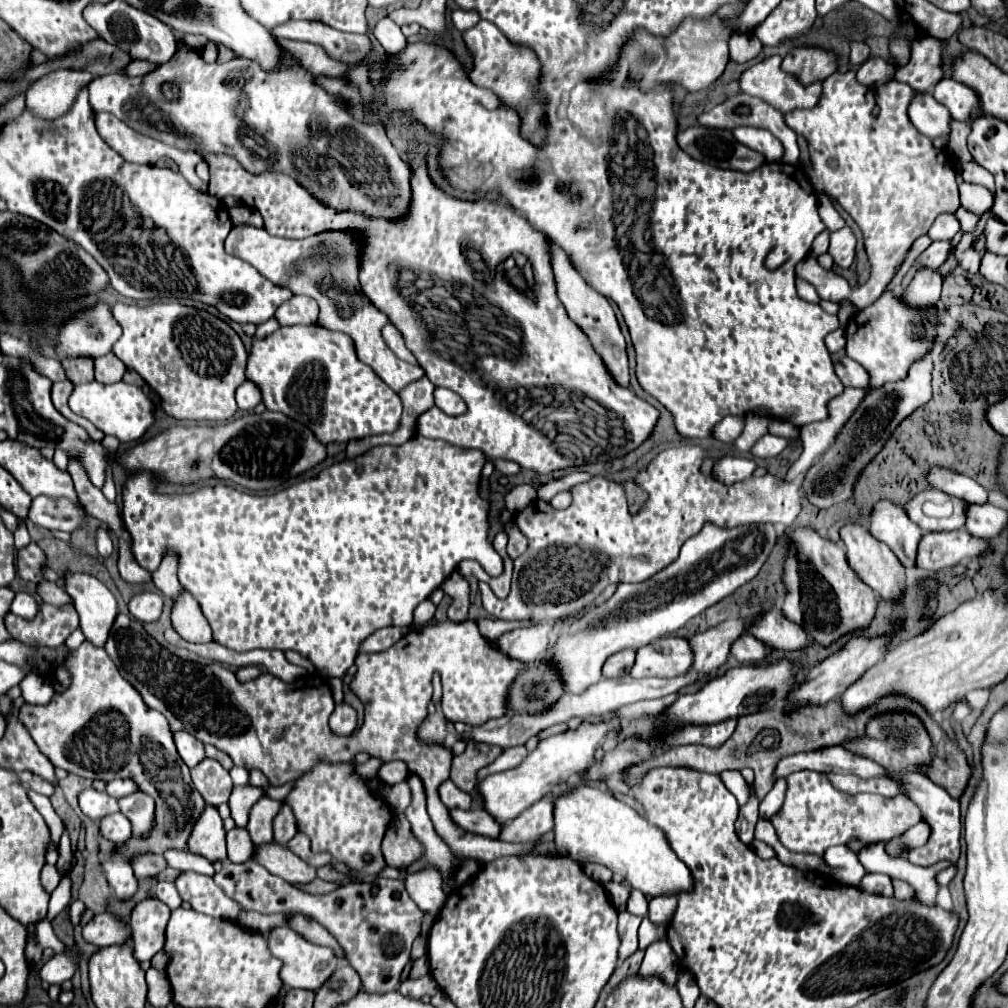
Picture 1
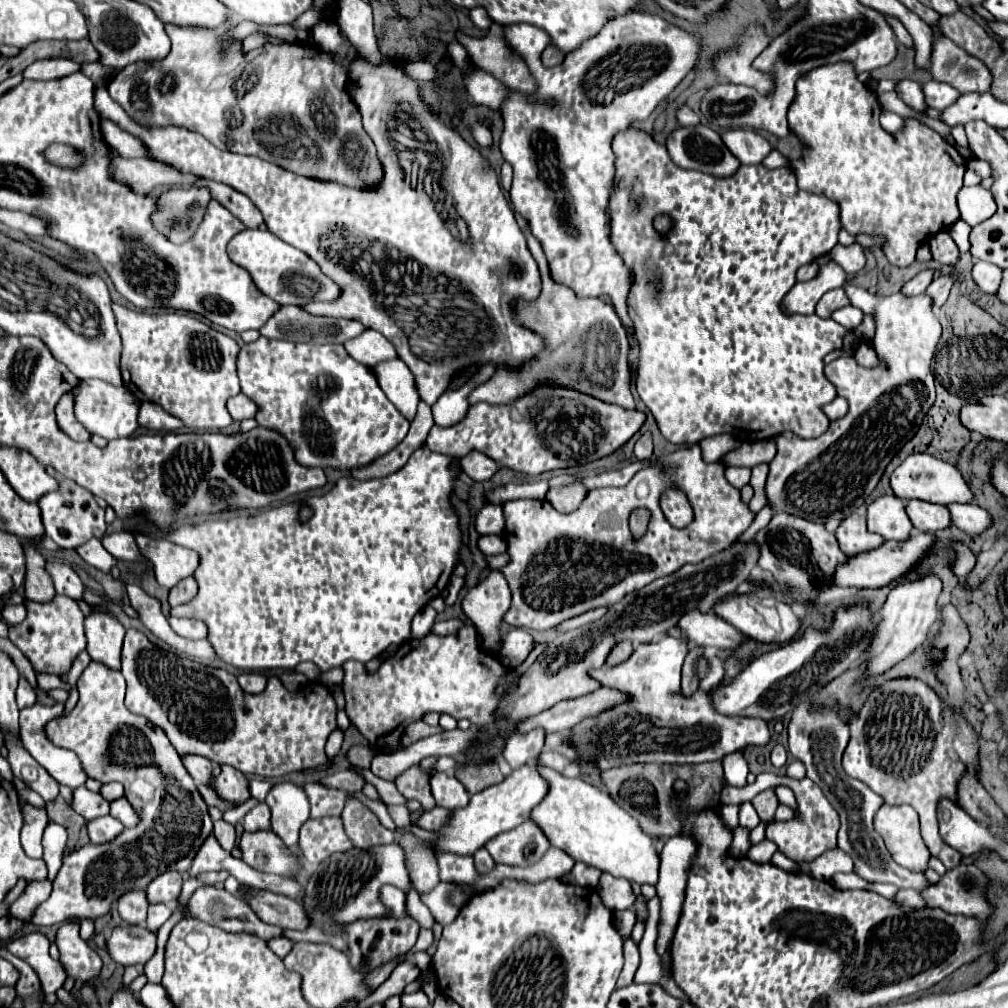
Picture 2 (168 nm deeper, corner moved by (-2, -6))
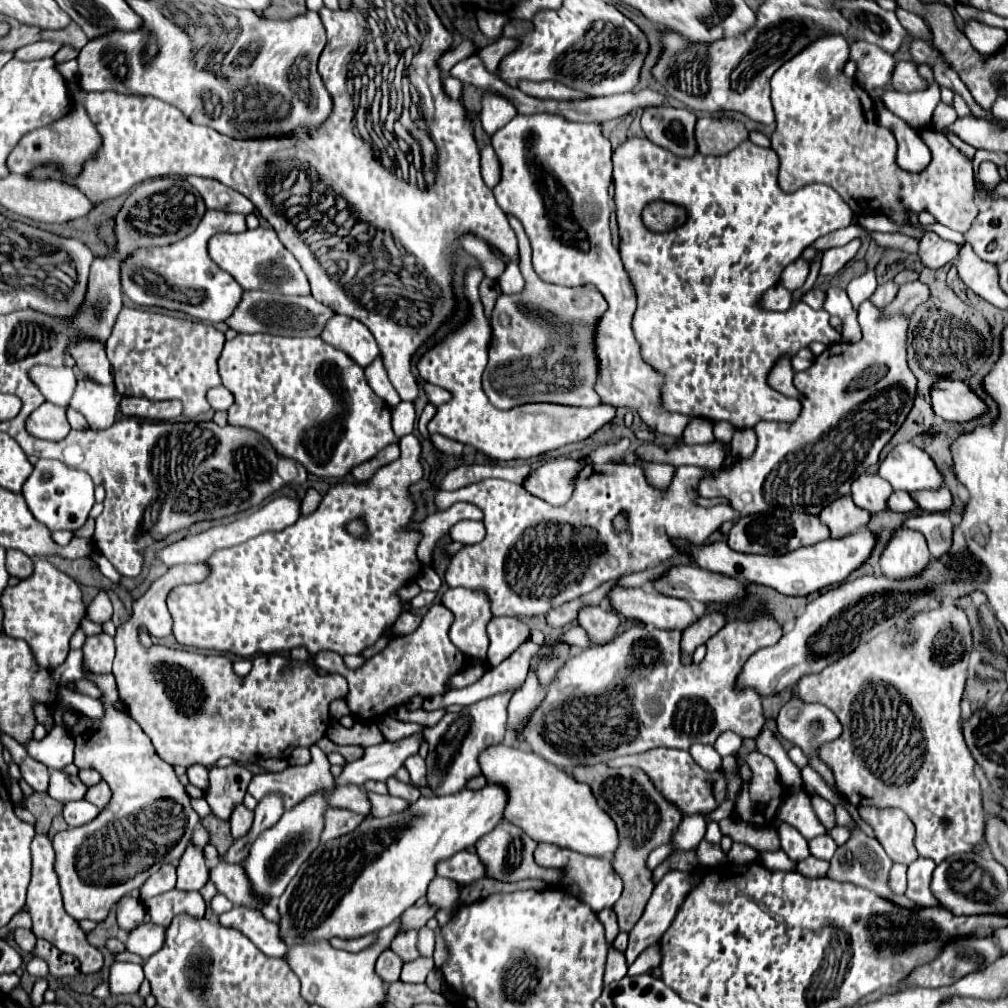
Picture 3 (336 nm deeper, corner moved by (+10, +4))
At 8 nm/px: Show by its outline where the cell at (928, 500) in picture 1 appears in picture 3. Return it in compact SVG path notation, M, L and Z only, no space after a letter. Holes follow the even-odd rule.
M893 491L891 497L887 499L887 509L901 511L901 513L911 513L911 511L917 509L917 503L911 501L911 495L907 491Z

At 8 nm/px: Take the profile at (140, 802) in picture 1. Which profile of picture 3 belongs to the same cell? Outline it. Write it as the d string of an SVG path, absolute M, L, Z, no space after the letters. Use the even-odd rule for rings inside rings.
M99 781L97 785L93 785L93 787L87 789L85 799L87 799L89 803L93 803L95 807L103 809L103 807L109 803L109 799L111 799L111 789L109 789L109 785L107 785L105 781Z

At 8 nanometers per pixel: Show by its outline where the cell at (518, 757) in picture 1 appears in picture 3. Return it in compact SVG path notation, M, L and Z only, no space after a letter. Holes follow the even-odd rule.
M531 669L529 675L527 675L527 679L525 679L525 683L513 693L513 697L509 701L509 725L507 725L507 733L511 735L511 739L515 743L521 741L517 737L517 733L521 731L521 725L525 725L525 721L529 719L529 713L543 699L545 699L545 687L541 685L541 681L535 675L535 671Z

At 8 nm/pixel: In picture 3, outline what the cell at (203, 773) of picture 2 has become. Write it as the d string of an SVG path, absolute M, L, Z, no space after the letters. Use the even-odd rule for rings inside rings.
M193 765L187 769L187 777L189 777L189 783L199 787L201 791L205 791L209 787L209 777L207 777L207 769L203 765Z

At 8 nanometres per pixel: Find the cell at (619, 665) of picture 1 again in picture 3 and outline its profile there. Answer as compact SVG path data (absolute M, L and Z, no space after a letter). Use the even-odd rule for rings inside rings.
M581 607L579 609L579 617L577 617L579 625L589 633L589 637L593 637L593 643L601 645L609 639L613 639L613 635L617 633L619 627L619 617L615 613L605 611L603 607Z

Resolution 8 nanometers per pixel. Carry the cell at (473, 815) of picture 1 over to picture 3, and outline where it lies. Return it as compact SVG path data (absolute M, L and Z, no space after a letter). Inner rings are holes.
M367 791L367 799L371 803L371 817L387 817L389 813L399 813L407 805L407 801L401 801L399 797L377 795L371 791Z

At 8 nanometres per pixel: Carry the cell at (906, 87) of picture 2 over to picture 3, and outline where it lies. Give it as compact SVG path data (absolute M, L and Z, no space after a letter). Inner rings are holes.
M851 41L849 43L849 61L857 65L855 79L869 93L871 89L887 85L895 59L891 53L879 49L867 41Z

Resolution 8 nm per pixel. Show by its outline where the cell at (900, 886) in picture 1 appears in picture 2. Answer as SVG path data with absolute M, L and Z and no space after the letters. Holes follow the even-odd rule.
M959 865L947 871L937 885L921 891L927 907L941 907L949 913L979 917L991 913L983 895L989 879L975 865Z

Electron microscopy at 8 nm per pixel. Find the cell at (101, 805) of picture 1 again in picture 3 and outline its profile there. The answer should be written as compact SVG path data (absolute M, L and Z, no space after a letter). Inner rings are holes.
M51 771L51 783L49 783L49 789L47 793L65 803L65 801L77 801L77 799L83 799L87 787L81 783L79 777L71 777L63 771Z

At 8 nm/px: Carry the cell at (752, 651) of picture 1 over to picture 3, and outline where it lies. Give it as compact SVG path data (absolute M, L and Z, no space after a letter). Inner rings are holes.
M613 587L607 593L611 609L627 619L637 619L643 625L657 629L679 629L697 621L691 605L677 597L667 597L651 587Z

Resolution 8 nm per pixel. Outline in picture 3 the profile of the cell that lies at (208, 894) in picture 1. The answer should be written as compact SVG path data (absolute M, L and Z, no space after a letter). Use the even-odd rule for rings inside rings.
M215 895L213 901L211 901L211 907L215 911L215 915L221 915L225 911L229 911L233 907L233 903L227 899L227 897L221 897L221 895Z

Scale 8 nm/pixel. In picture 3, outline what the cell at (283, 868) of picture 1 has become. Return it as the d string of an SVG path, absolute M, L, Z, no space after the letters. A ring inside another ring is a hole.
M239 803L239 805L235 805L229 823L231 823L233 839L239 839L239 837L243 837L249 831L249 827L253 823L253 811L249 811L243 803Z

